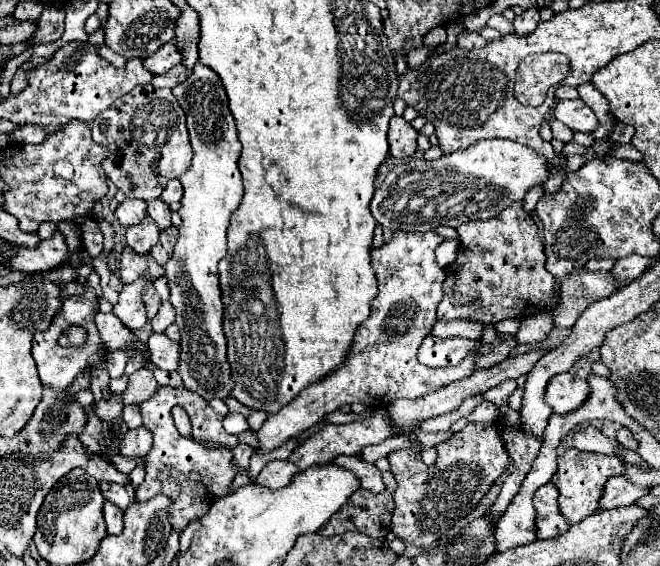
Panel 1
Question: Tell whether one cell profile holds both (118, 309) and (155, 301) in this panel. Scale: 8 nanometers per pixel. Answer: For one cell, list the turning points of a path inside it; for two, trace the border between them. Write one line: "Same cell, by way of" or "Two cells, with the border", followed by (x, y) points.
Two cells, with the border (149, 320), (144, 301), (144, 295), (147, 291), (147, 288), (150, 285), (152, 285)

